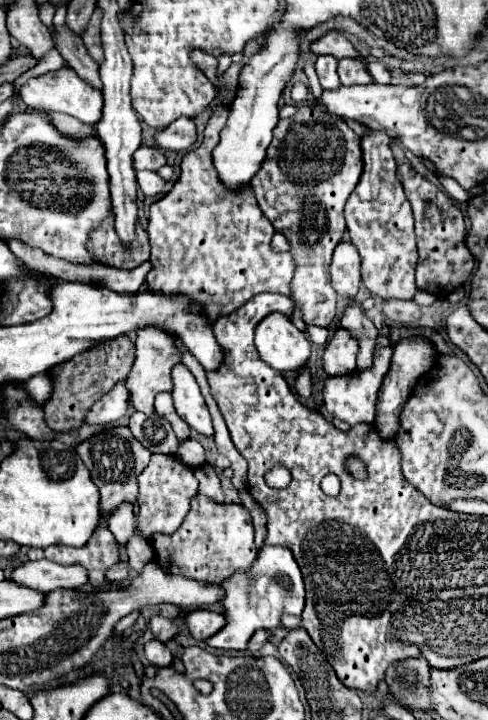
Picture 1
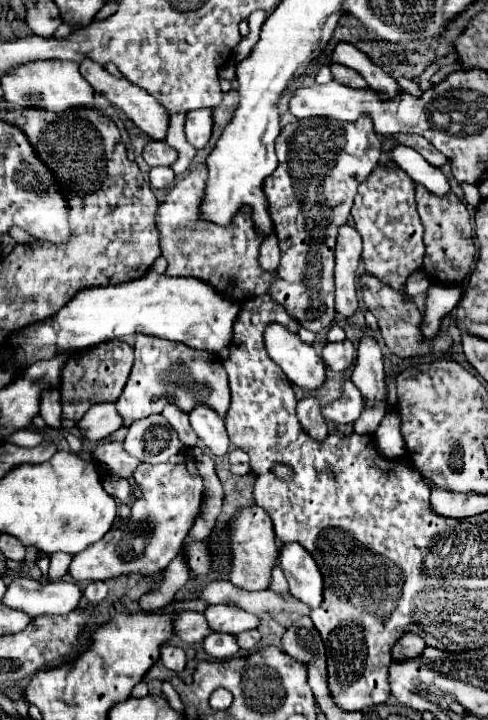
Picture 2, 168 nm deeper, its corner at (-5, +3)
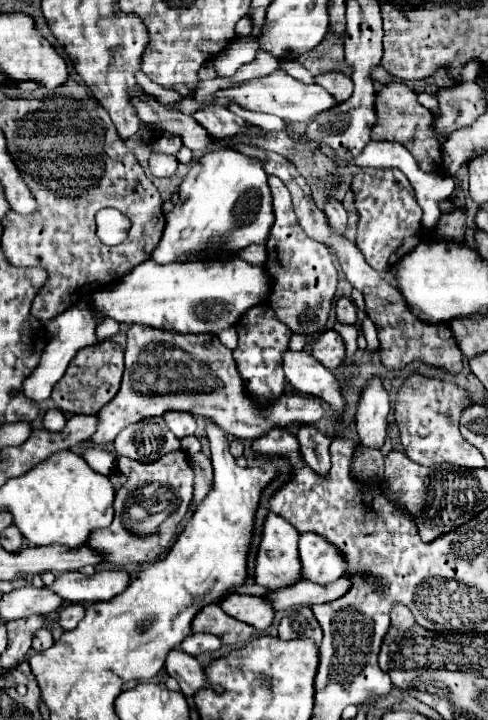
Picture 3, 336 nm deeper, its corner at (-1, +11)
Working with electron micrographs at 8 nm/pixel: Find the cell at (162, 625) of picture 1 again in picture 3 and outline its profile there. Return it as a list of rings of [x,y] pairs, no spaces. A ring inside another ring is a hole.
[[[214,604],[200,610],[200,614],[192,622],[192,630],[210,632],[214,636],[220,636],[226,646],[246,644],[254,634],[252,626],[238,622],[232,616],[226,616],[226,612],[222,612],[222,608]]]

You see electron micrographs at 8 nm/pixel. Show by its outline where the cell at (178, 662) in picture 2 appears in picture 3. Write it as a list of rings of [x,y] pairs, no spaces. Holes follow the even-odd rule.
[[[176,648],[168,654],[164,668],[172,678],[176,678],[182,694],[188,698],[192,698],[196,692],[204,690],[210,684],[206,672],[204,672],[204,666],[194,656],[182,652],[180,648]]]

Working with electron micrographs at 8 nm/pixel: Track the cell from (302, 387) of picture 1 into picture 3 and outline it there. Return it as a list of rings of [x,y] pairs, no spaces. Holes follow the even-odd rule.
[[[302,426],[298,432],[298,442],[300,442],[300,452],[306,464],[320,476],[328,476],[330,472],[330,440],[320,434],[312,426]]]

